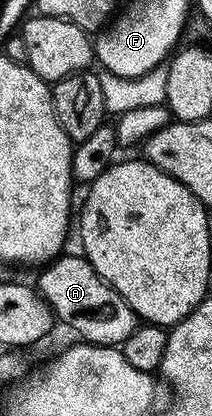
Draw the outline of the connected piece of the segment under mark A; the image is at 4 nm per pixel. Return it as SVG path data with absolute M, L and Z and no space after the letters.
M79 253L57 256L43 267L40 274L38 292L48 301L53 315L60 318L85 342L92 342L96 346L119 347L134 332L138 319L122 300L122 296L109 282L104 282L102 276L89 264L87 258Z

